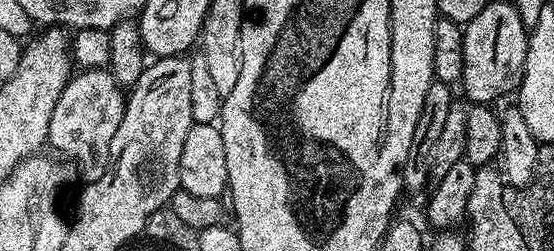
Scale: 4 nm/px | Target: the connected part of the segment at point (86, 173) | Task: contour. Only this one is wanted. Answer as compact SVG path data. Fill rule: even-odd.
M87 68L79 71L71 75L70 81L64 86L56 102L56 110L52 110L52 122L48 126L48 144L59 152L59 157L67 156L62 158L71 165L74 163L82 171L83 181L89 182L100 178L100 174L104 174L104 170L110 167L110 143L112 138L116 138L116 126L120 126L120 118L124 118L126 98L127 93L106 68Z

